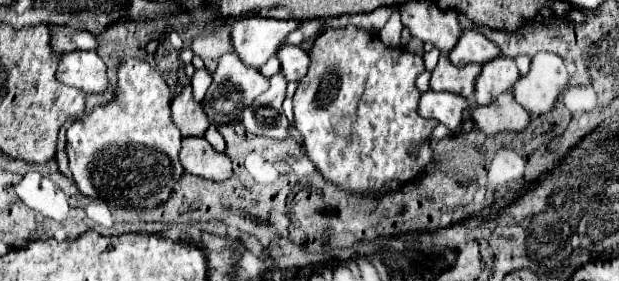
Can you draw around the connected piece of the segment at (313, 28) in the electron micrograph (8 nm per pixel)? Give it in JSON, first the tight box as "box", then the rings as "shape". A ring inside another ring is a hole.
{"box":[288,19,324,45],"shape":[[[312,19],[312,21],[302,21],[300,29],[294,31],[294,35],[288,37],[288,43],[292,45],[302,45],[304,41],[312,39],[314,35],[318,35],[324,29],[324,19]]]}

